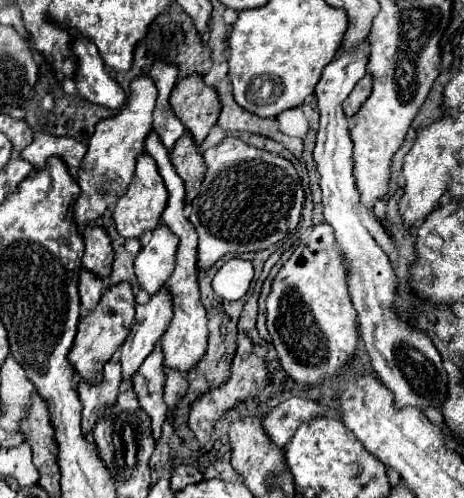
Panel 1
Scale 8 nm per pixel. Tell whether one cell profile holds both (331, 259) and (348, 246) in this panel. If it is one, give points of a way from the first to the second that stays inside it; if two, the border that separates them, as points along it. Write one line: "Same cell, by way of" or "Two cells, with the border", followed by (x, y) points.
Two cells, with the border (324, 223), (333, 229), (336, 247), (343, 257), (348, 291), (358, 316), (359, 329)

